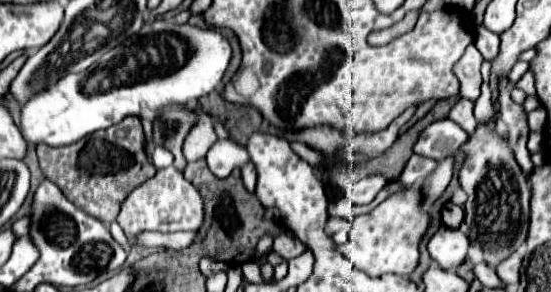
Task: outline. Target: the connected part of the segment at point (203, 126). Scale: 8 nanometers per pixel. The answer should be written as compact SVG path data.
M203 115L197 119L197 125L191 129L191 133L185 139L183 145L183 155L187 159L187 163L199 161L205 157L205 153L209 151L209 147L217 141L217 133L213 129L213 121L205 119Z

